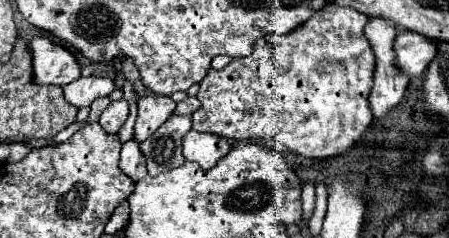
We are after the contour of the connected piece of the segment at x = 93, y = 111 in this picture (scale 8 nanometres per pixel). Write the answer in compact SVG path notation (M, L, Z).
M100 98L100 100L96 100L96 102L90 106L90 114L88 114L86 122L88 122L88 124L90 124L90 122L98 122L100 114L108 108L108 104L110 104L110 98Z

